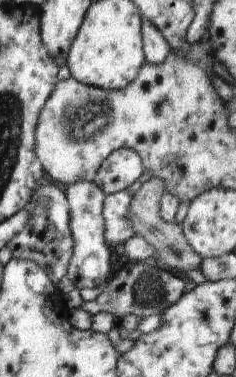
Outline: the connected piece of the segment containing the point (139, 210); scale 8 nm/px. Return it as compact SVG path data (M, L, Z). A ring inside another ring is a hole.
M152 177L135 194L130 208L130 221L134 225L135 236L142 237L154 249L154 258L161 267L167 270L192 270L199 269L203 261L186 241L180 225L175 222L166 222L160 217L160 201L164 197L164 181Z

